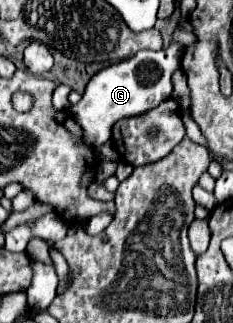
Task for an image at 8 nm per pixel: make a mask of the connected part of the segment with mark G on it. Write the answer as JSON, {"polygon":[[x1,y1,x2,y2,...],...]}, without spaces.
{"polygon":[[173,40,163,52,141,50,135,56,121,60,117,64,111,64,99,70,95,76,91,76,81,100,69,108,75,122,81,126,81,142,85,146,97,148,111,138,111,128,119,118,139,116,159,106,165,98,169,98,173,92,171,76,175,70,181,68,179,62,181,62,183,48,185,46,181,42]]}

